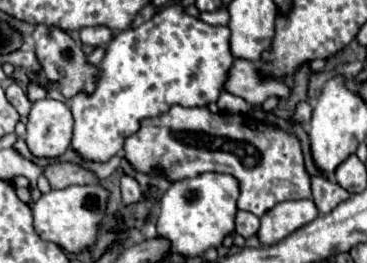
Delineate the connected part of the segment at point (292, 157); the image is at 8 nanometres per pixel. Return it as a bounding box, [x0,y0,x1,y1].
[125,105,311,217]

